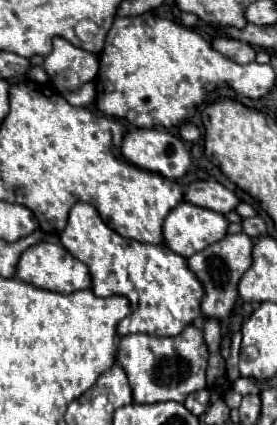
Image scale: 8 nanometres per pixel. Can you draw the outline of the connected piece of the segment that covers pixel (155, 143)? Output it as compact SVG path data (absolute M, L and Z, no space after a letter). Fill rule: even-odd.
M134 129L124 137L122 155L146 171L180 179L190 167L190 153L180 137L162 129Z

